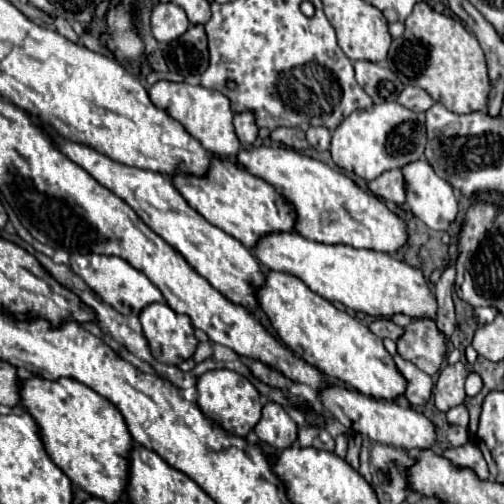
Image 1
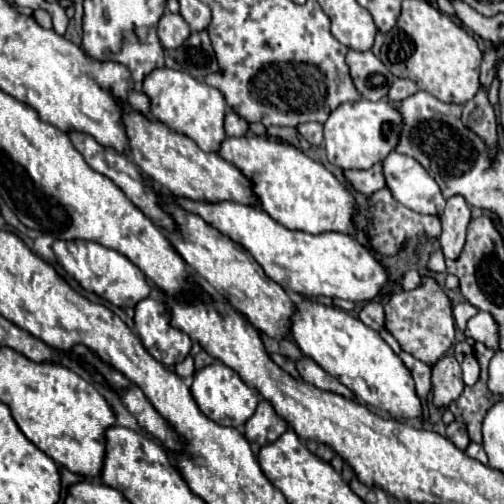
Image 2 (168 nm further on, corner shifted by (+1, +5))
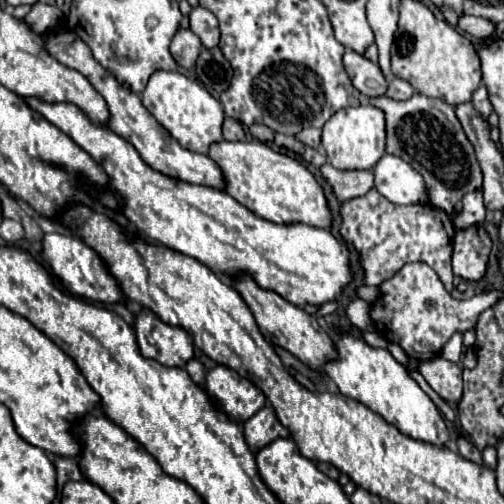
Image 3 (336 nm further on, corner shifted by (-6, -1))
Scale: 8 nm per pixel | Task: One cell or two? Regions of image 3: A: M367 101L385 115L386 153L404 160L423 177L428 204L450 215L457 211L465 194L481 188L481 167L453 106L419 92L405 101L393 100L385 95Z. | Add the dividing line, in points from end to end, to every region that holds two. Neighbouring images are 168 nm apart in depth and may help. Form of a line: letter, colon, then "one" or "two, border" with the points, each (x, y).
A: one

